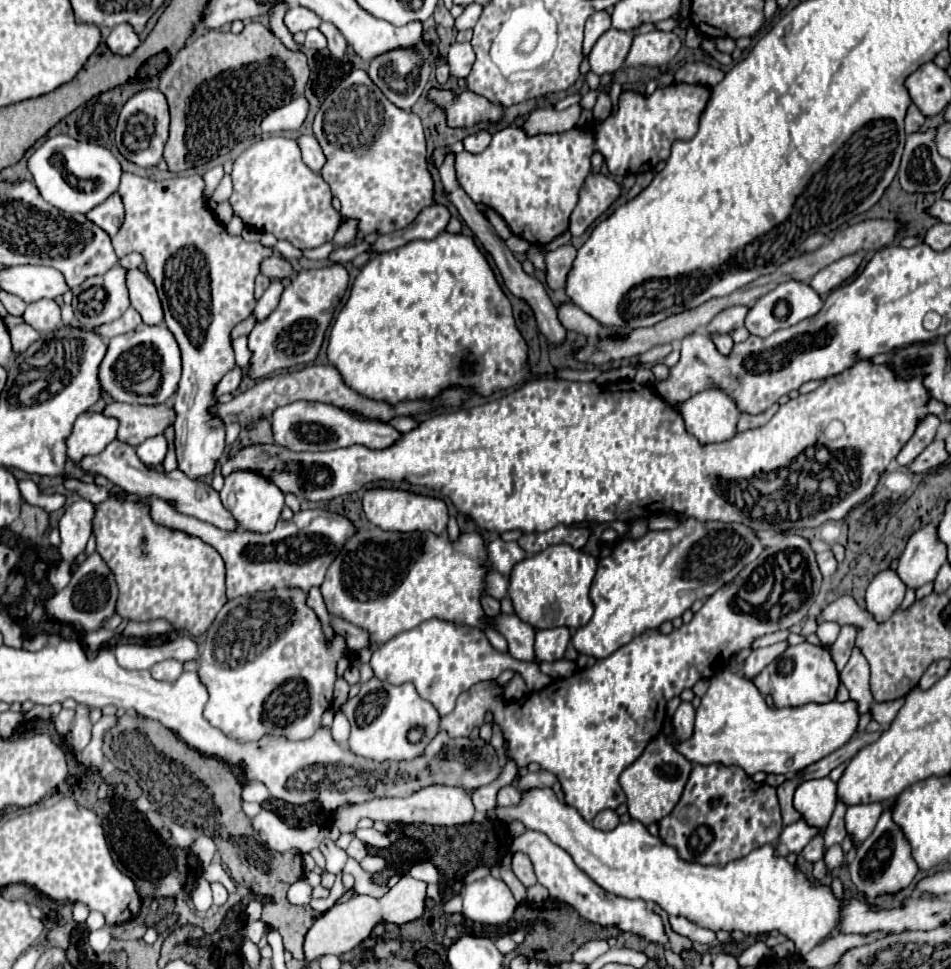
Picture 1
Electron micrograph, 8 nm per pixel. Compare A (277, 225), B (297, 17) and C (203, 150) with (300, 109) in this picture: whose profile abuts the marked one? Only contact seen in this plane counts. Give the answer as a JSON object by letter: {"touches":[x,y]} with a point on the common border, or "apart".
{"A":{"touches":[274,133]},"B":"apart","C":{"touches":[277,108]}}

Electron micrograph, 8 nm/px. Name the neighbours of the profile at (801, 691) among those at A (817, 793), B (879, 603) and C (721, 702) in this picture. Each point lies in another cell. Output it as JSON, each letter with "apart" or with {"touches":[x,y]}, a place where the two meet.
{"A":"apart","B":"apart","C":{"touches":[804,704]}}

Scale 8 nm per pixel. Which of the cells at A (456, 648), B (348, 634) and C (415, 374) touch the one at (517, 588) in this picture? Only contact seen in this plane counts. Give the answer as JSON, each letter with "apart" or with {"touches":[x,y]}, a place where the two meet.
{"A":"apart","B":"apart","C":"apart"}

